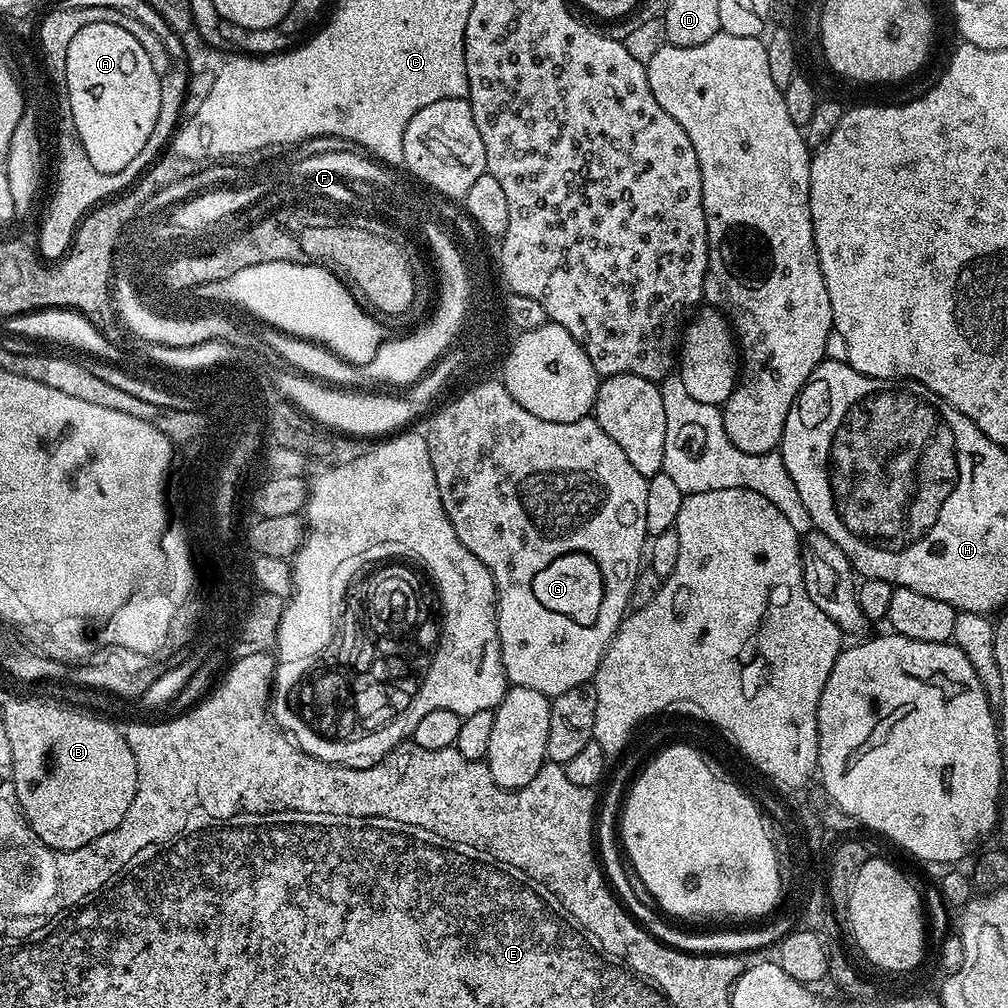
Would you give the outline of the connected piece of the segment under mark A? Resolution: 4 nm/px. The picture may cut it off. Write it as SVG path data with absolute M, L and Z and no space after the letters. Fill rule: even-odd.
M94 22L83 26L75 35L68 52L68 91L70 109L73 110L74 126L77 136L84 136L88 144L88 156L96 168L120 168L124 160L132 160L136 152L140 153L140 144L156 120L156 83L161 75L150 66L149 55L142 48L135 32L126 30L121 24Z

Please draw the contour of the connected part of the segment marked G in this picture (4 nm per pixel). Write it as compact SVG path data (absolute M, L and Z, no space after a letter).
M488 380L485 384L476 384L469 392L452 400L432 421L426 431L430 462L434 466L434 478L438 482L438 494L442 498L442 506L454 526L454 534L490 570L496 583L496 625L502 650L502 666L506 670L509 685L517 688L538 690L549 698L558 694L566 694L566 690L574 686L589 683L595 677L598 666L602 662L604 652L610 646L614 634L620 629L626 613L629 611L631 591L634 590L636 575L641 570L646 556L646 545L650 537L646 530L646 490L648 477L638 474L626 458L622 446L598 426L595 418L585 418L578 422L546 422L542 418L534 418L530 410L518 406L514 398L504 388L503 383Z

